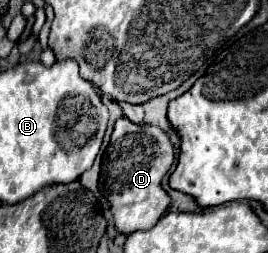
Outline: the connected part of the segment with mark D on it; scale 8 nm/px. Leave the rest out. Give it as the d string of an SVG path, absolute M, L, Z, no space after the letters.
M126 118L116 120L110 144L108 144L108 148L104 150L104 156L102 156L100 190L106 196L106 200L110 202L110 210L112 210L112 216L114 216L114 226L116 226L118 232L132 234L132 232L138 232L138 230L148 230L160 220L160 216L170 206L168 194L162 190L162 178L170 170L172 162L174 162L174 146L160 128L146 126L146 124L136 126L134 122L126 120Z

